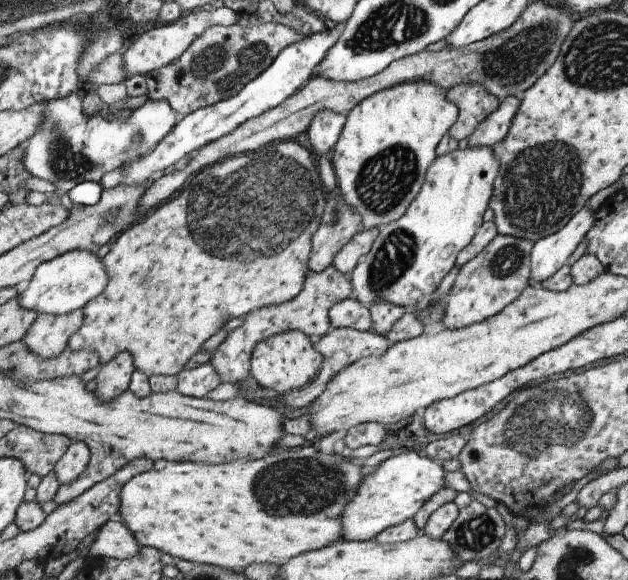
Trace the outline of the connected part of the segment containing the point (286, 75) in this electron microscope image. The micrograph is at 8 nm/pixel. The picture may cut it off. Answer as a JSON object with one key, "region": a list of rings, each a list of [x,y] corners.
{"region":[[[345,23],[335,25],[333,29],[326,29],[315,35],[305,36],[301,41],[289,45],[283,49],[277,58],[265,69],[263,73],[251,83],[247,83],[237,95],[229,97],[227,100],[219,101],[215,105],[203,107],[187,116],[180,116],[175,128],[165,135],[157,145],[143,157],[131,161],[127,168],[127,175],[123,175],[119,170],[109,171],[99,179],[102,189],[113,189],[117,185],[143,185],[148,187],[153,181],[165,175],[173,168],[182,166],[192,154],[212,143],[221,139],[225,135],[235,131],[239,125],[249,119],[258,117],[277,105],[287,101],[299,89],[305,86],[312,77],[313,69],[327,56],[329,49],[337,43],[339,35],[343,33]]]}

